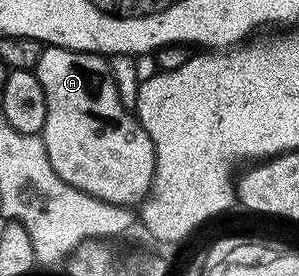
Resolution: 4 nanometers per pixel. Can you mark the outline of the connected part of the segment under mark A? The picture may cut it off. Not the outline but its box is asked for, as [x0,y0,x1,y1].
[33,45,155,206]

